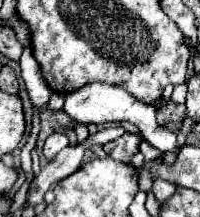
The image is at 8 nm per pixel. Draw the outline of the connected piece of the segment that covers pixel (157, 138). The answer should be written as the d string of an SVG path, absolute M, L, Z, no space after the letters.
M87 83L85 87L77 89L77 91L71 91L65 95L65 107L63 111L79 121L79 123L95 123L95 125L103 125L103 123L123 123L123 121L129 121L133 123L145 137L145 141L159 149L159 151L171 151L171 153L177 153L177 135L173 131L169 131L167 127L161 127L155 119L155 107L153 105L145 105L141 101L137 101L133 95L129 95L123 87L117 87L117 85L105 85L105 83Z

